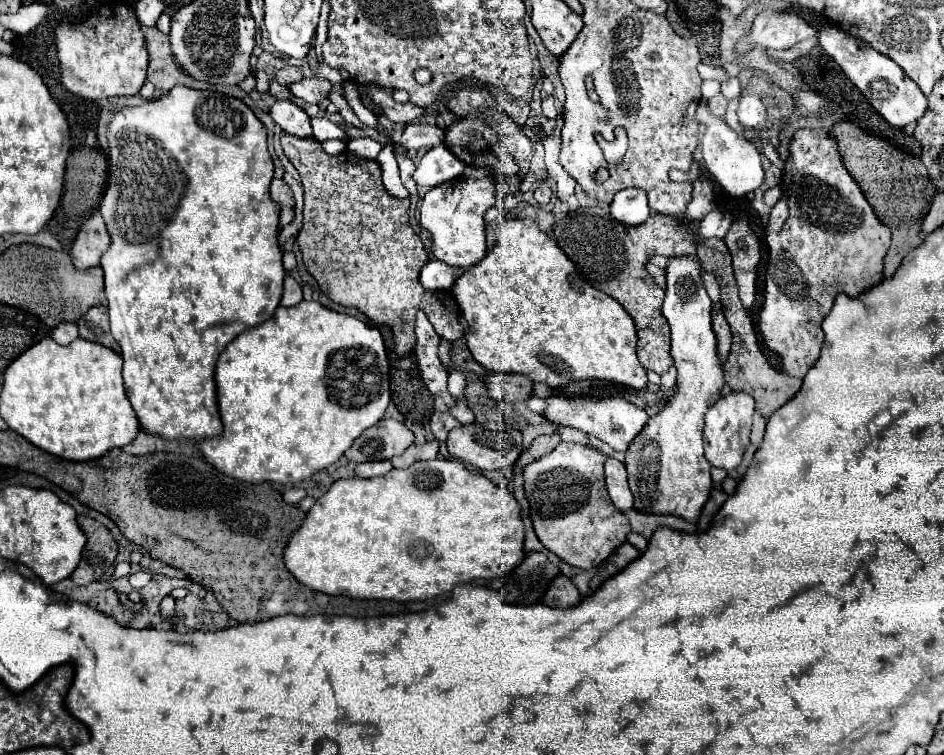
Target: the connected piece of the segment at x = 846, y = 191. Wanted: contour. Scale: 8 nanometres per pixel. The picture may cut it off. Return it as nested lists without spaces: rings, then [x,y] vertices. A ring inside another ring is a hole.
[[[800,129],[794,135],[790,153],[792,159],[786,161],[786,173],[782,175],[790,217],[782,231],[766,235],[766,243],[770,247],[770,259],[766,265],[766,289],[764,289],[764,303],[760,309],[758,327],[762,331],[766,347],[776,355],[780,355],[784,371],[790,377],[804,379],[804,375],[820,355],[822,349],[820,323],[834,305],[836,295],[846,293],[848,297],[858,297],[860,293],[876,287],[884,279],[882,259],[890,247],[890,231],[888,227],[884,227],[884,223],[880,223],[880,219],[876,219],[858,183],[852,181],[846,167],[840,163],[840,155],[836,153],[836,141],[828,133]]]

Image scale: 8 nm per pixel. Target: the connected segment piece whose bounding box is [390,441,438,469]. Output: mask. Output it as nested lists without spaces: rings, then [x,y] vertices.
[[[428,441],[422,445],[412,445],[408,447],[400,457],[392,457],[390,463],[396,469],[406,469],[416,461],[424,461],[424,459],[436,459],[438,457],[438,441]]]

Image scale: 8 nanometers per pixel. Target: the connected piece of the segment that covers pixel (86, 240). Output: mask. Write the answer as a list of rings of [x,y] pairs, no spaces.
[[[98,211],[92,213],[92,217],[82,225],[80,233],[76,235],[76,241],[72,243],[72,263],[78,269],[98,267],[102,253],[106,253],[110,247],[110,233],[106,229],[106,223]]]

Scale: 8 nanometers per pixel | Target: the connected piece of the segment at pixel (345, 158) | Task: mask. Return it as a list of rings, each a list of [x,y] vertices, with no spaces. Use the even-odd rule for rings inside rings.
[[[282,133],[280,141],[282,141],[284,155],[290,159],[290,163],[292,163],[292,165],[296,167],[296,171],[300,173],[300,181],[302,181],[302,187],[304,187],[304,225],[302,225],[302,229],[300,229],[296,241],[298,241],[300,251],[302,251],[302,257],[304,257],[304,265],[306,265],[308,273],[318,281],[322,293],[328,295],[334,303],[360,309],[368,319],[374,321],[374,325],[388,325],[388,327],[392,329],[392,333],[394,333],[394,343],[396,343],[396,345],[394,345],[394,351],[396,351],[396,355],[400,355],[400,357],[406,357],[406,355],[414,349],[414,345],[416,345],[414,321],[416,321],[416,313],[418,313],[418,311],[424,311],[424,313],[428,315],[428,319],[430,319],[430,323],[432,323],[432,327],[434,327],[434,331],[438,333],[440,339],[446,339],[446,341],[456,341],[456,339],[460,339],[460,337],[464,335],[464,329],[462,329],[462,325],[460,325],[460,321],[458,321],[458,317],[460,317],[460,307],[458,307],[458,303],[456,303],[456,299],[452,292],[447,290],[438,291],[437,293],[437,291],[426,290],[420,285],[420,279],[418,279],[418,277],[420,277],[420,269],[428,263],[428,255],[426,255],[426,251],[424,251],[424,245],[422,245],[420,237],[412,231],[412,227],[410,227],[410,223],[408,223],[408,207],[410,207],[410,201],[408,201],[408,199],[392,197],[392,195],[384,189],[380,165],[378,165],[376,161],[362,159],[362,157],[350,153],[350,151],[344,151],[344,153],[340,153],[340,155],[328,155],[328,153],[322,151],[322,147],[320,147],[320,143],[318,143],[316,139],[300,139],[300,137]]]

